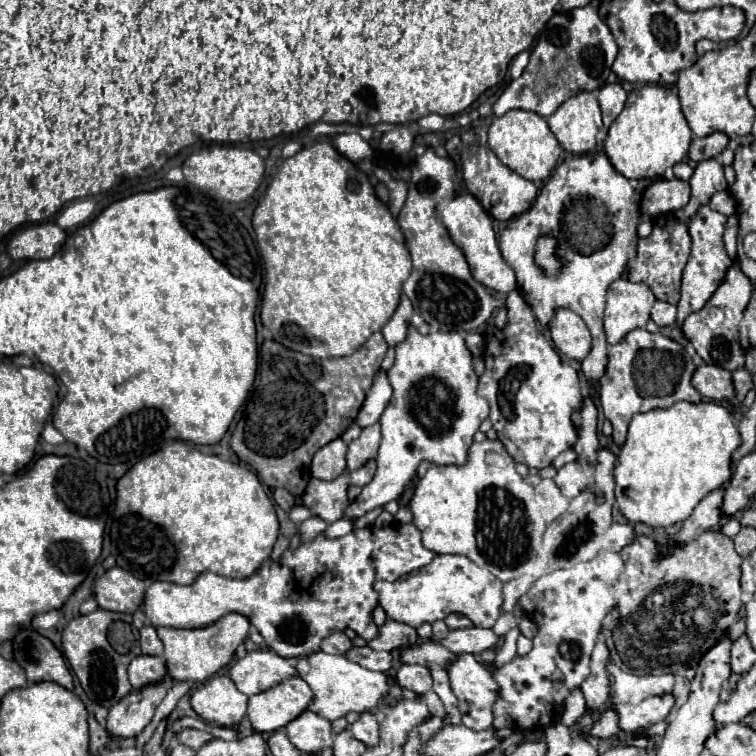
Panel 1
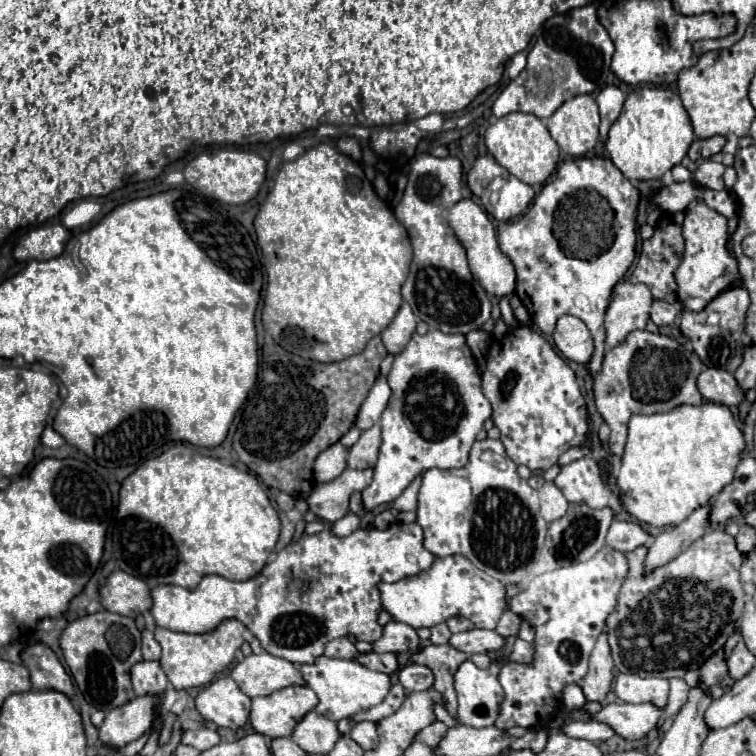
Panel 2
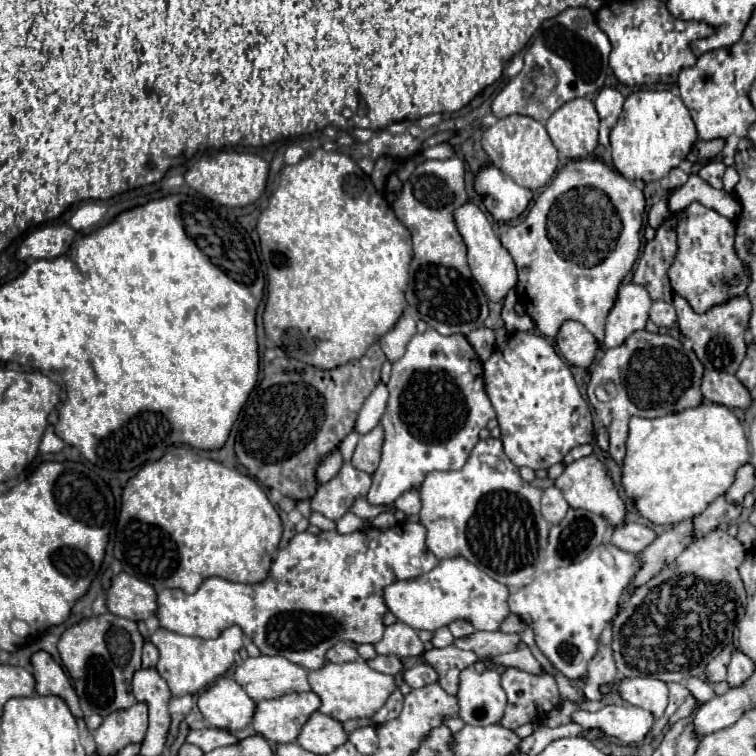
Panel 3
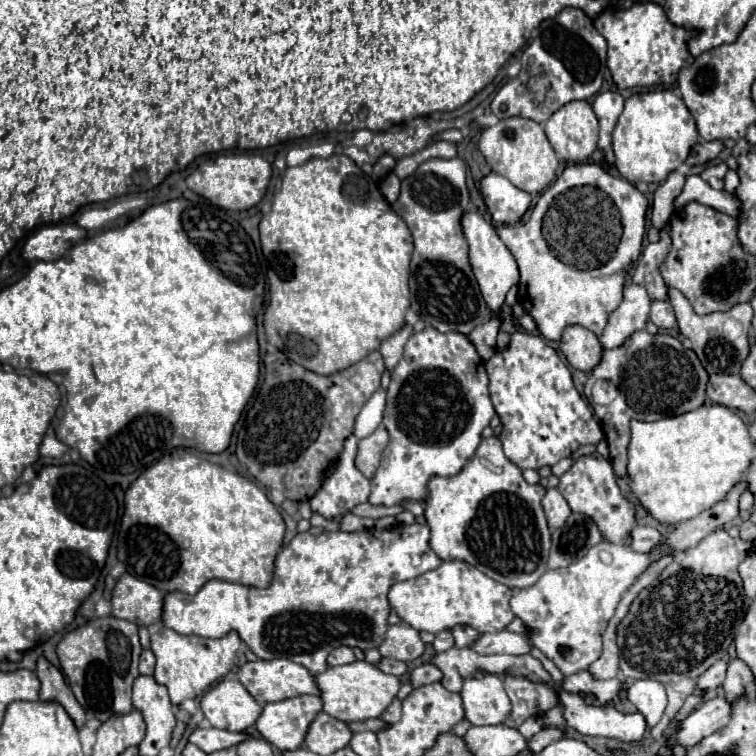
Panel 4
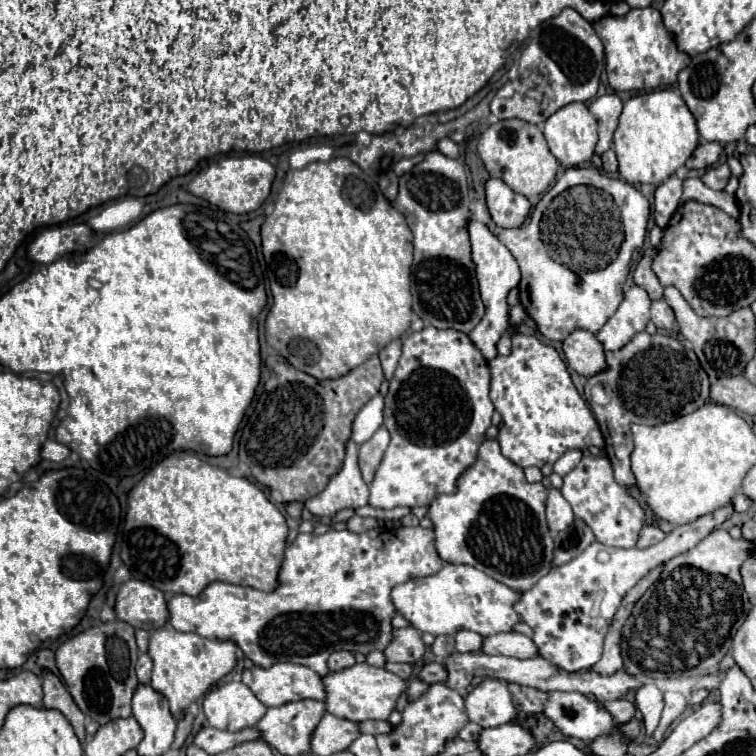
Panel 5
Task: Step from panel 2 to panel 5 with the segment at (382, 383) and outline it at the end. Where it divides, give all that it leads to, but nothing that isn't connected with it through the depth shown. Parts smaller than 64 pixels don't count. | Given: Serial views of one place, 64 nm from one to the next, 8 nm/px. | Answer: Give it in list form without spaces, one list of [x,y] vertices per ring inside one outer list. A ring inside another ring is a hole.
[[[376,394],[354,418],[352,426],[352,440],[360,446],[364,440],[370,440],[372,434],[382,426],[382,410],[384,410],[384,396]]]

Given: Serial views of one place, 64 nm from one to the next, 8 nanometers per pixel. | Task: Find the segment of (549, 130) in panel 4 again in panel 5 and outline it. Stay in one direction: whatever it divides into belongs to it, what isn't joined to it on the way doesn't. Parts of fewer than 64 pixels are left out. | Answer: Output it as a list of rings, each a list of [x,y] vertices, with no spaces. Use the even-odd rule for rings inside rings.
[[[572,102],[546,120],[544,136],[564,166],[580,166],[594,156],[598,124],[586,104]]]

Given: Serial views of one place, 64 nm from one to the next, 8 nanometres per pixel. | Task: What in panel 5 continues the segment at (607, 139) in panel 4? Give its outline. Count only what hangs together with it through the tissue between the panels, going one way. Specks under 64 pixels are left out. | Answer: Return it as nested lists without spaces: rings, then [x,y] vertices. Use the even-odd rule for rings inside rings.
[[[604,94],[590,104],[590,112],[598,120],[596,154],[604,154],[612,146],[612,134],[618,126],[618,116],[622,112],[622,100],[618,98],[618,94]]]

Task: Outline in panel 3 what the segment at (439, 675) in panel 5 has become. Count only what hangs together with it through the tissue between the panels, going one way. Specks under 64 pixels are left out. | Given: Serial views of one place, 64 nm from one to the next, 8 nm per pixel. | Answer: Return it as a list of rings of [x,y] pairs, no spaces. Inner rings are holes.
[[[416,664],[408,670],[404,670],[404,682],[410,686],[410,688],[424,688],[428,684],[434,684],[438,680],[438,674],[432,666],[428,664]]]

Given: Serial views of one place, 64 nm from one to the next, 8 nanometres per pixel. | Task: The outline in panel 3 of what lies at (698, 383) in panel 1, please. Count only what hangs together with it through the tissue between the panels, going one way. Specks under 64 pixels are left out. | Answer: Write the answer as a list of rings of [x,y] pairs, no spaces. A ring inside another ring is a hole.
[[[712,370],[702,376],[702,394],[706,400],[728,406],[728,408],[748,408],[752,398],[742,382],[728,372]]]

